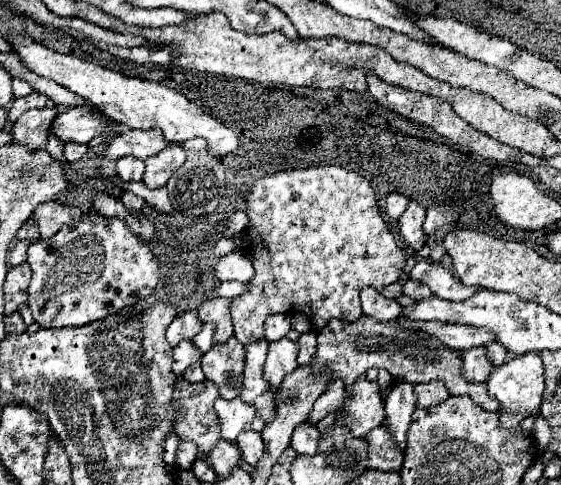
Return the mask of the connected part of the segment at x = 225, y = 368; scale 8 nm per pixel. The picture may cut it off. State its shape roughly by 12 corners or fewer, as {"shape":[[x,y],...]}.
{"shape":[[235,336],[201,358],[205,378],[219,396],[241,390],[245,348]]}

